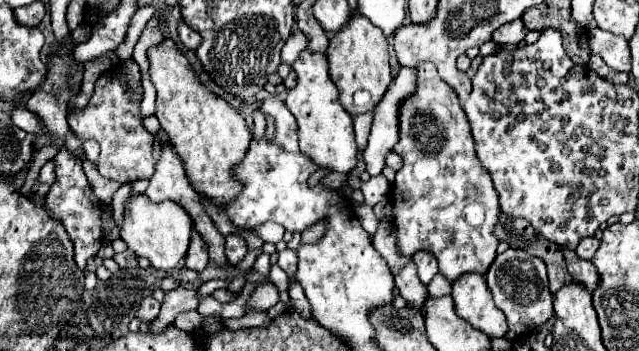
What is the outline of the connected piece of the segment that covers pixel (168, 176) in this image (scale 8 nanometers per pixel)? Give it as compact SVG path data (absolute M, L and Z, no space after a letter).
M158 131L156 137L160 139L162 153L160 153L158 163L156 163L156 173L152 175L150 185L148 185L148 189L146 189L146 195L148 195L154 203L158 203L158 201L174 201L174 203L178 203L180 207L184 207L184 211L190 215L190 219L192 219L192 223L194 223L194 229L200 233L202 241L206 243L206 249L208 249L210 259L216 261L220 267L226 267L228 263L226 263L226 257L224 257L224 237L220 235L220 231L214 227L212 219L208 217L206 209L204 209L204 205L202 205L202 201L200 201L200 195L190 187L190 181L186 179L186 173L184 173L182 161L178 159L178 155L176 155L176 153L172 151L172 147L168 145L166 135L164 135L162 131Z

